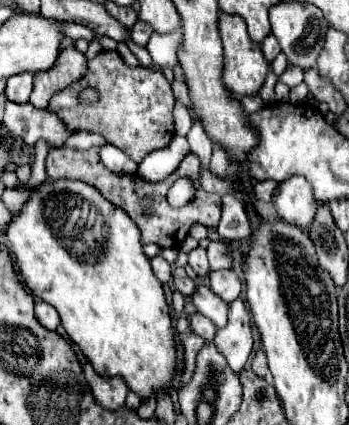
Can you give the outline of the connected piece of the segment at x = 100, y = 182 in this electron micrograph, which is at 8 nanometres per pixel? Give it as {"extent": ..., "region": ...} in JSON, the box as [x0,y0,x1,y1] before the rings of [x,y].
{"extent":[46,148,222,248],"region":[[[54,148],[50,150],[48,158],[46,158],[46,174],[50,180],[60,180],[60,178],[68,178],[68,180],[82,180],[82,182],[90,182],[92,186],[96,186],[102,196],[106,200],[110,200],[114,206],[120,206],[122,210],[128,212],[128,216],[136,222],[136,226],[142,232],[142,244],[158,244],[160,248],[172,248],[172,246],[180,246],[184,242],[184,238],[188,236],[188,230],[192,224],[204,224],[208,228],[216,226],[220,220],[220,210],[222,210],[222,198],[218,194],[206,194],[206,192],[198,192],[194,202],[182,208],[170,208],[166,202],[166,192],[168,188],[182,176],[190,176],[194,172],[192,164],[198,164],[200,158],[190,152],[178,166],[178,170],[174,170],[166,180],[162,182],[146,182],[144,178],[140,178],[138,174],[126,174],[126,176],[118,176],[112,174],[100,160],[98,148],[90,148],[90,150],[74,150],[74,148]]]}

